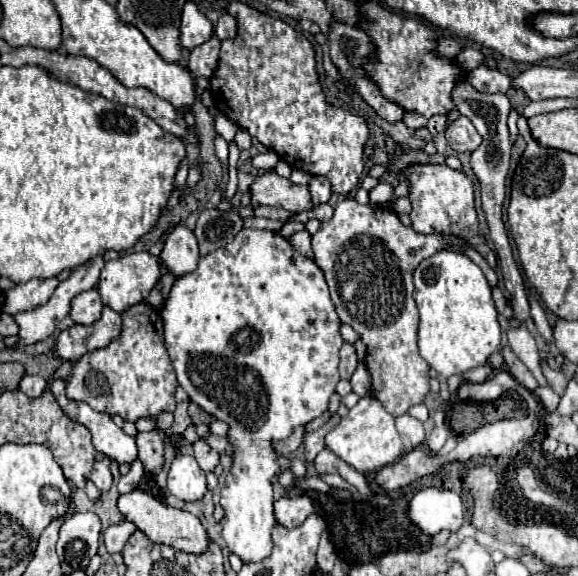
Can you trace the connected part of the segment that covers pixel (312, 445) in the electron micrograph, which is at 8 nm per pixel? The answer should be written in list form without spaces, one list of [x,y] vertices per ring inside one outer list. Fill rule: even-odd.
[[[332,416],[322,428],[318,428],[318,430],[312,432],[312,434],[306,434],[306,438],[304,438],[304,446],[306,446],[306,462],[314,462],[316,454],[318,454],[320,450],[326,448],[324,436],[338,424],[338,420],[340,420],[340,416]]]

